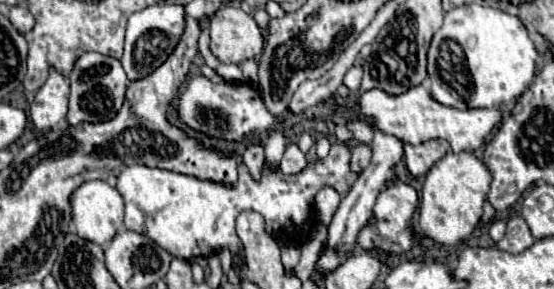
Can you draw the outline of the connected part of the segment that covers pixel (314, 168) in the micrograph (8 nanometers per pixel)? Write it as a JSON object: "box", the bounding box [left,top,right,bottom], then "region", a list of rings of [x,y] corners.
{"box":[117,143,359,261],"region":[[[333,143],[325,159],[309,163],[305,171],[297,175],[283,175],[281,169],[271,171],[267,165],[263,165],[261,179],[255,181],[247,165],[241,163],[237,185],[221,185],[165,169],[131,165],[119,173],[117,191],[125,201],[125,227],[153,239],[173,257],[189,261],[195,257],[215,255],[221,249],[229,249],[233,259],[237,259],[243,255],[243,243],[235,233],[235,217],[241,211],[259,211],[265,219],[267,233],[273,237],[285,237],[285,233],[291,233],[293,245],[301,245],[309,235],[309,227],[313,227],[317,219],[317,191],[323,187],[333,187],[339,195],[345,195],[359,177],[349,169],[349,161],[351,145]]]}

